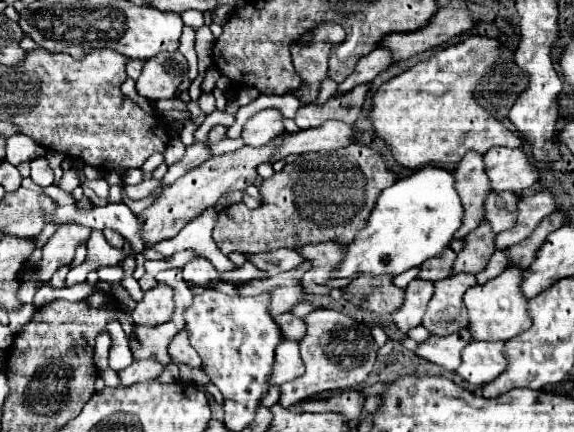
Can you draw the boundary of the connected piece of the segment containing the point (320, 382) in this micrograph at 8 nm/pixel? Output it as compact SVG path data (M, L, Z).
M315 309L305 317L305 323L307 333L301 339L301 357L305 361L307 371L301 377L281 385L279 403L283 407L291 407L323 391L355 389L367 379L375 365L377 353L373 351L373 335L367 325L333 309Z

